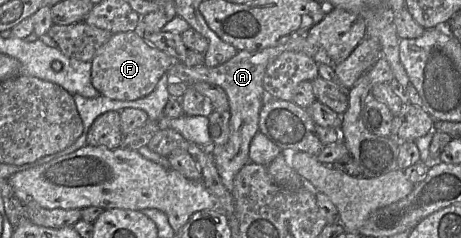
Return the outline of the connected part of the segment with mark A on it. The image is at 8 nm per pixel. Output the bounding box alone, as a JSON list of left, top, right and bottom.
[168,37,328,193]

